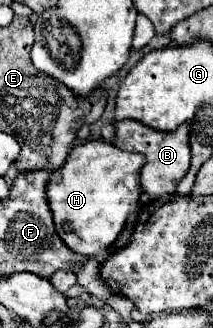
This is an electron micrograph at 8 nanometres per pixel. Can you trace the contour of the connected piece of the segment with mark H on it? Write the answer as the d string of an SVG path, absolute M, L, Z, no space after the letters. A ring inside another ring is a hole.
M87 141L69 151L67 163L51 173L47 197L51 203L59 237L75 253L97 255L113 245L127 223L129 213L141 205L139 171L145 165L145 155L127 153L109 141Z

